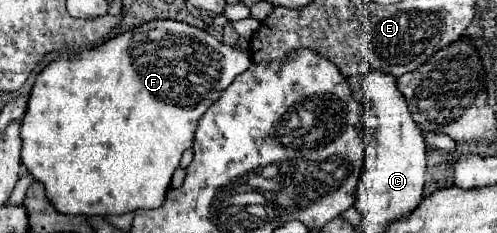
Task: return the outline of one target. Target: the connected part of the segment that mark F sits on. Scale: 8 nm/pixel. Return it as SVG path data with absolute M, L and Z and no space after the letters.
M154 20L142 26L136 26L134 30L128 30L92 50L82 50L78 54L64 54L62 58L48 64L38 76L32 86L32 94L28 100L28 110L22 120L20 138L22 138L22 164L30 172L30 176L44 184L46 196L50 196L50 204L58 208L58 212L66 214L78 214L78 216L118 216L126 212L136 210L152 210L160 208L162 200L166 198L166 192L170 188L170 180L174 170L180 166L182 152L192 146L194 130L200 120L200 116L220 98L224 88L228 88L238 74L242 74L252 64L248 52L240 52L234 46L218 42L214 36L210 36L204 30L198 30L194 26L176 22L176 20Z

